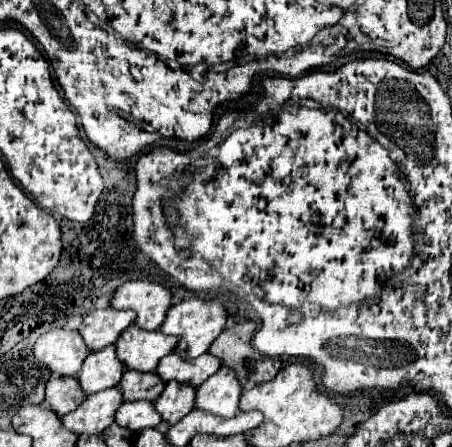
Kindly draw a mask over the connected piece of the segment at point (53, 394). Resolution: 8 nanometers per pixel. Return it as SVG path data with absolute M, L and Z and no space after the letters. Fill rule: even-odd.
M52 377L46 383L44 403L58 417L64 417L66 413L74 411L82 401L84 401L84 393L82 393L82 389L78 389L76 377Z

